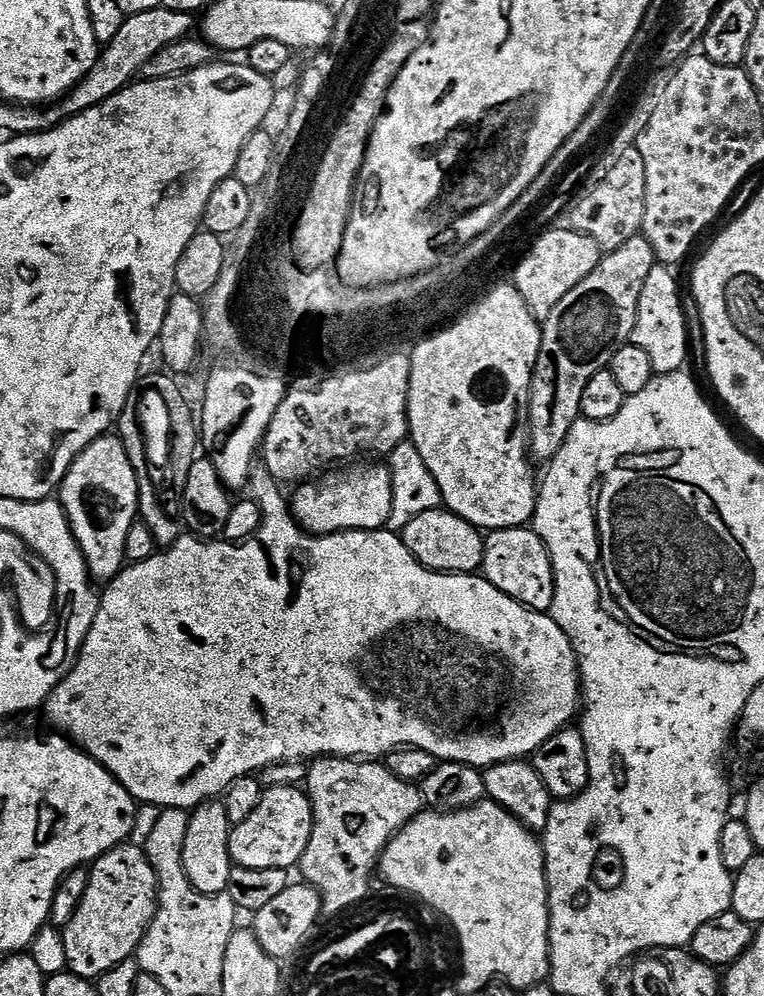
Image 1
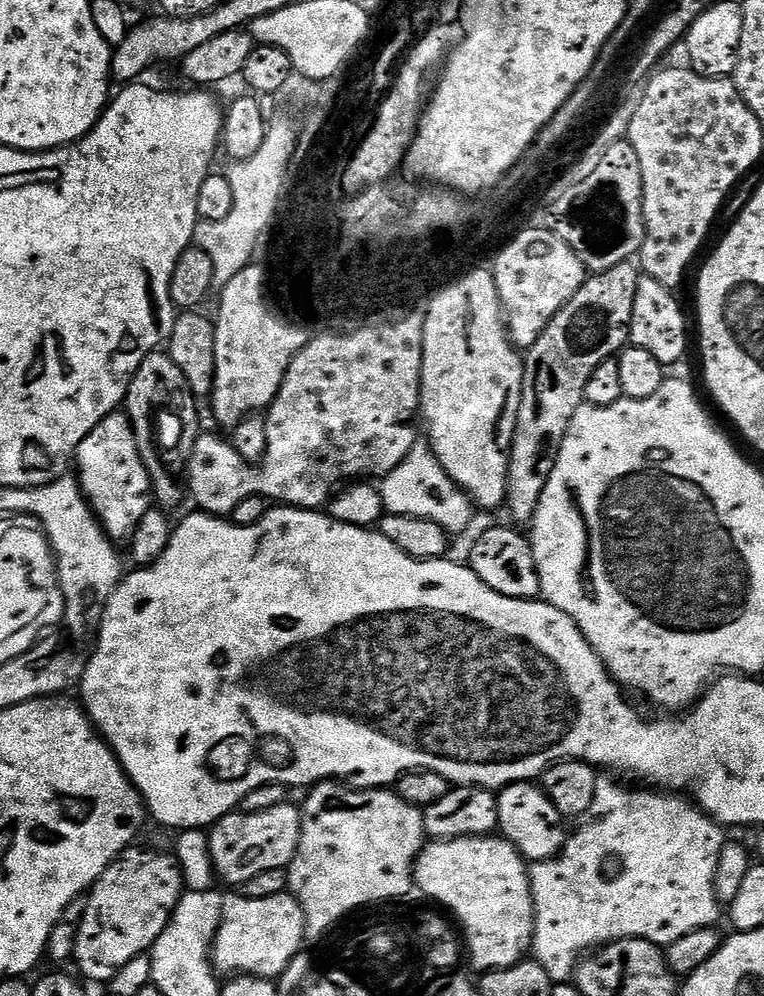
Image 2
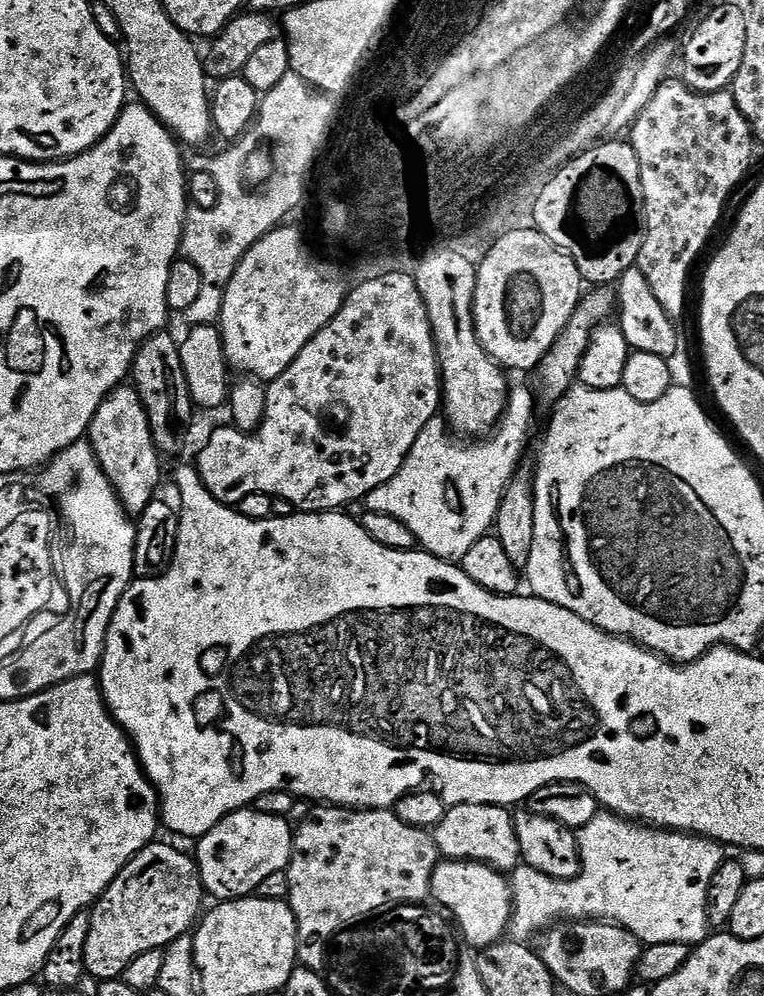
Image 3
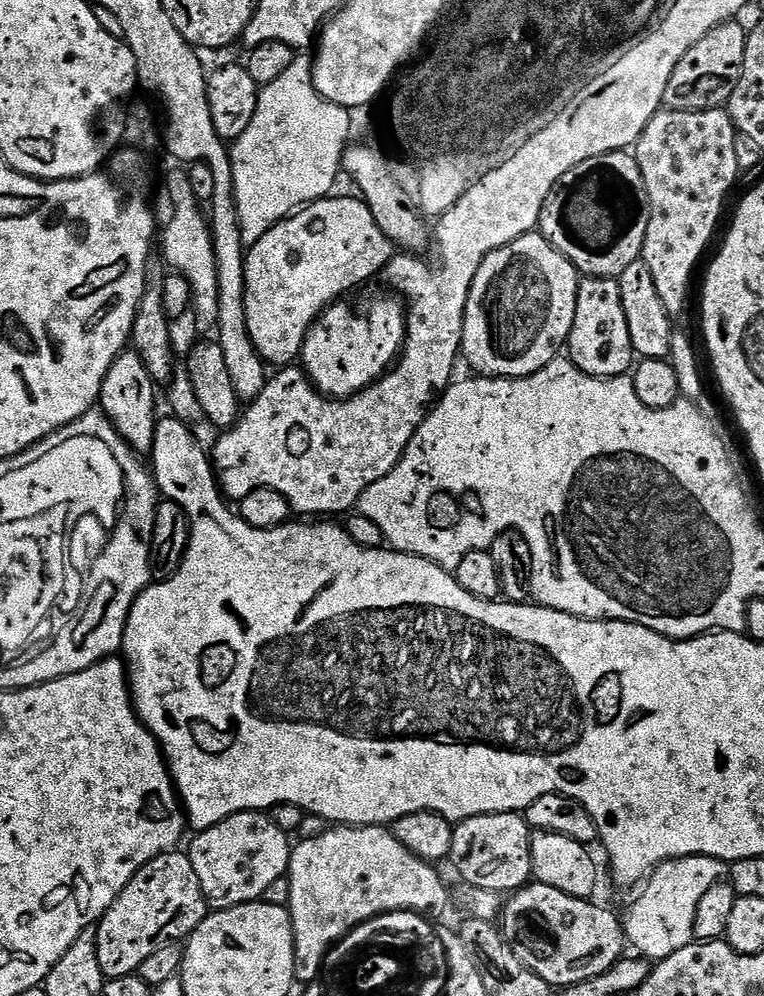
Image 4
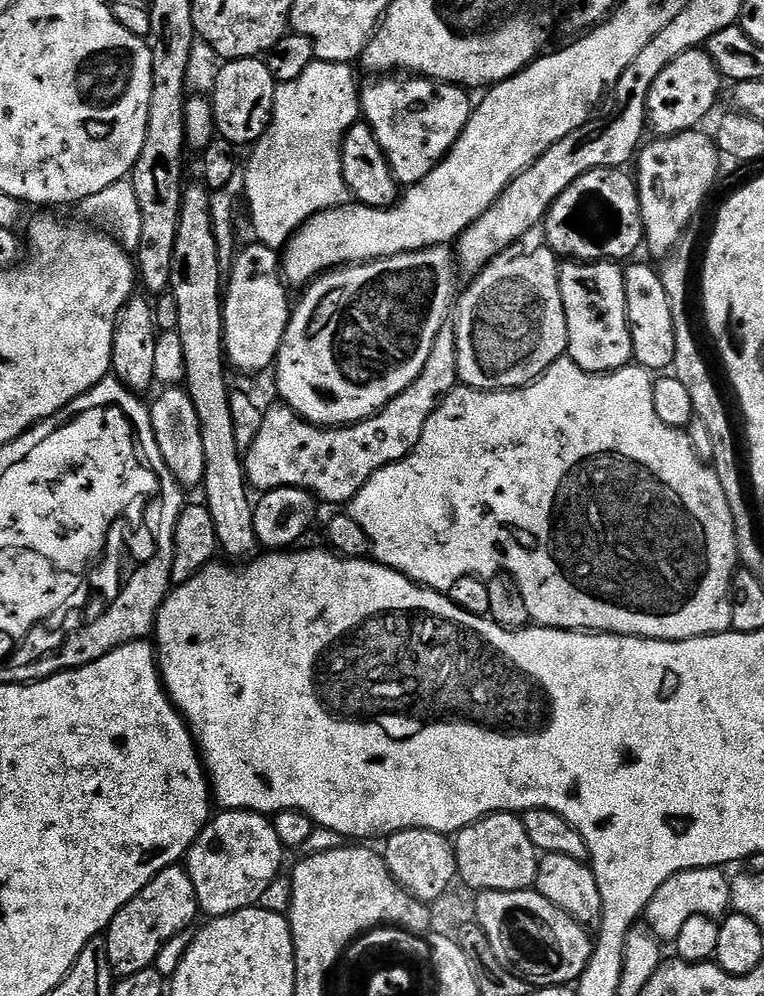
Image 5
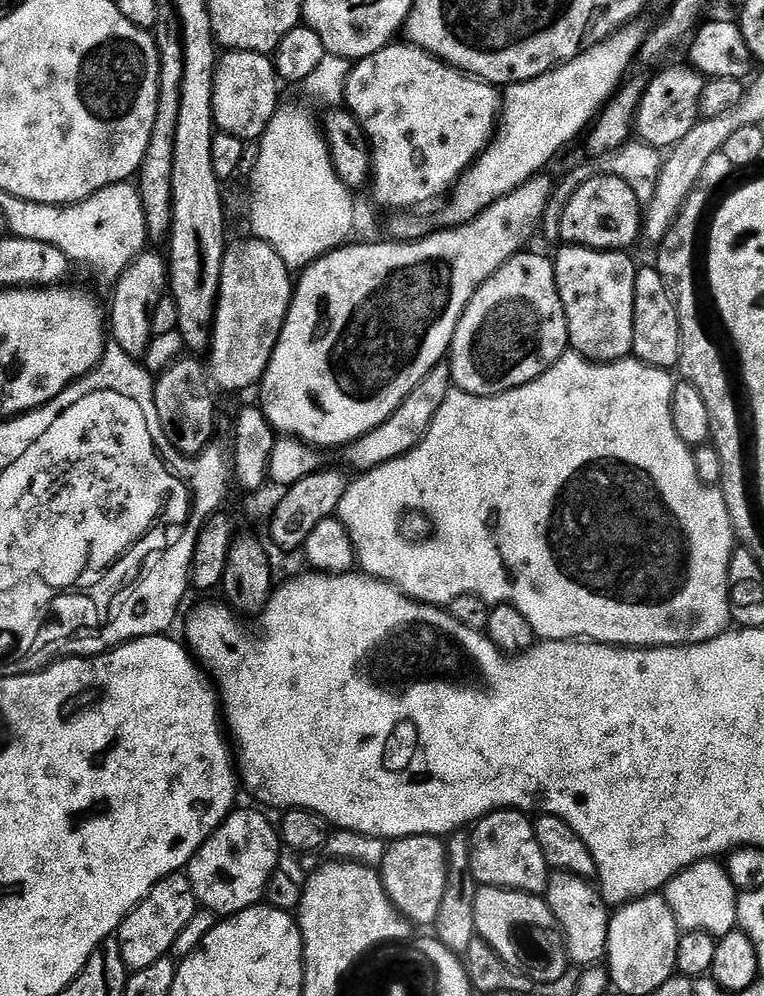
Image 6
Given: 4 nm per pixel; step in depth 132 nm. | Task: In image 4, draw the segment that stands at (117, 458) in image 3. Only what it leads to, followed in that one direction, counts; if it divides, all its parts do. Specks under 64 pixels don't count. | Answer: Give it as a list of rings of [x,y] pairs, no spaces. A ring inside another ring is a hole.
[[[135,350],[121,352],[102,382],[99,407],[119,430],[120,436],[132,447],[132,451],[137,454],[148,454],[152,451],[158,423],[156,391],[158,391],[156,381],[152,379],[150,370],[146,368],[143,357]]]

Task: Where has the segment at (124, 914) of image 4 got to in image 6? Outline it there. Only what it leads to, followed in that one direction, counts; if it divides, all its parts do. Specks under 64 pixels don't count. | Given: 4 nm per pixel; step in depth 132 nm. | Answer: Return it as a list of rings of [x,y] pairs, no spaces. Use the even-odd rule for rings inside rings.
[[[187,875],[167,876],[156,883],[148,897],[120,923],[114,936],[120,944],[122,962],[126,962],[129,973],[143,970],[145,966],[158,962],[158,958],[169,955],[178,934],[182,934],[182,926],[194,918],[196,911],[198,901]]]

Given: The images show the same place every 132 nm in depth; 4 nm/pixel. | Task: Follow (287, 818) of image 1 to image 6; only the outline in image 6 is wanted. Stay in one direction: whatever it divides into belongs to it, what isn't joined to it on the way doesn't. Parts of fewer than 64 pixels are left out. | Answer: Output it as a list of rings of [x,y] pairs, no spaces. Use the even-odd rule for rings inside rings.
[[[242,808],[232,811],[218,825],[212,837],[193,854],[186,869],[197,901],[220,918],[257,907],[264,899],[266,882],[281,867],[282,841],[277,825],[252,808]]]

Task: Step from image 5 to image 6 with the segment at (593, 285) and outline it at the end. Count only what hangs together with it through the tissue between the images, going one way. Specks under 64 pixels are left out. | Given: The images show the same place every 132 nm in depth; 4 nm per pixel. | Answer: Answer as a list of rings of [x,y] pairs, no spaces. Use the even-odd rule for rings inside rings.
[[[579,246],[561,247],[561,252],[554,256],[556,265],[556,285],[560,301],[568,323],[568,343],[571,351],[579,352],[598,364],[612,364],[632,356],[634,342],[634,282],[638,264],[628,257],[624,250],[601,250],[581,248]]]

